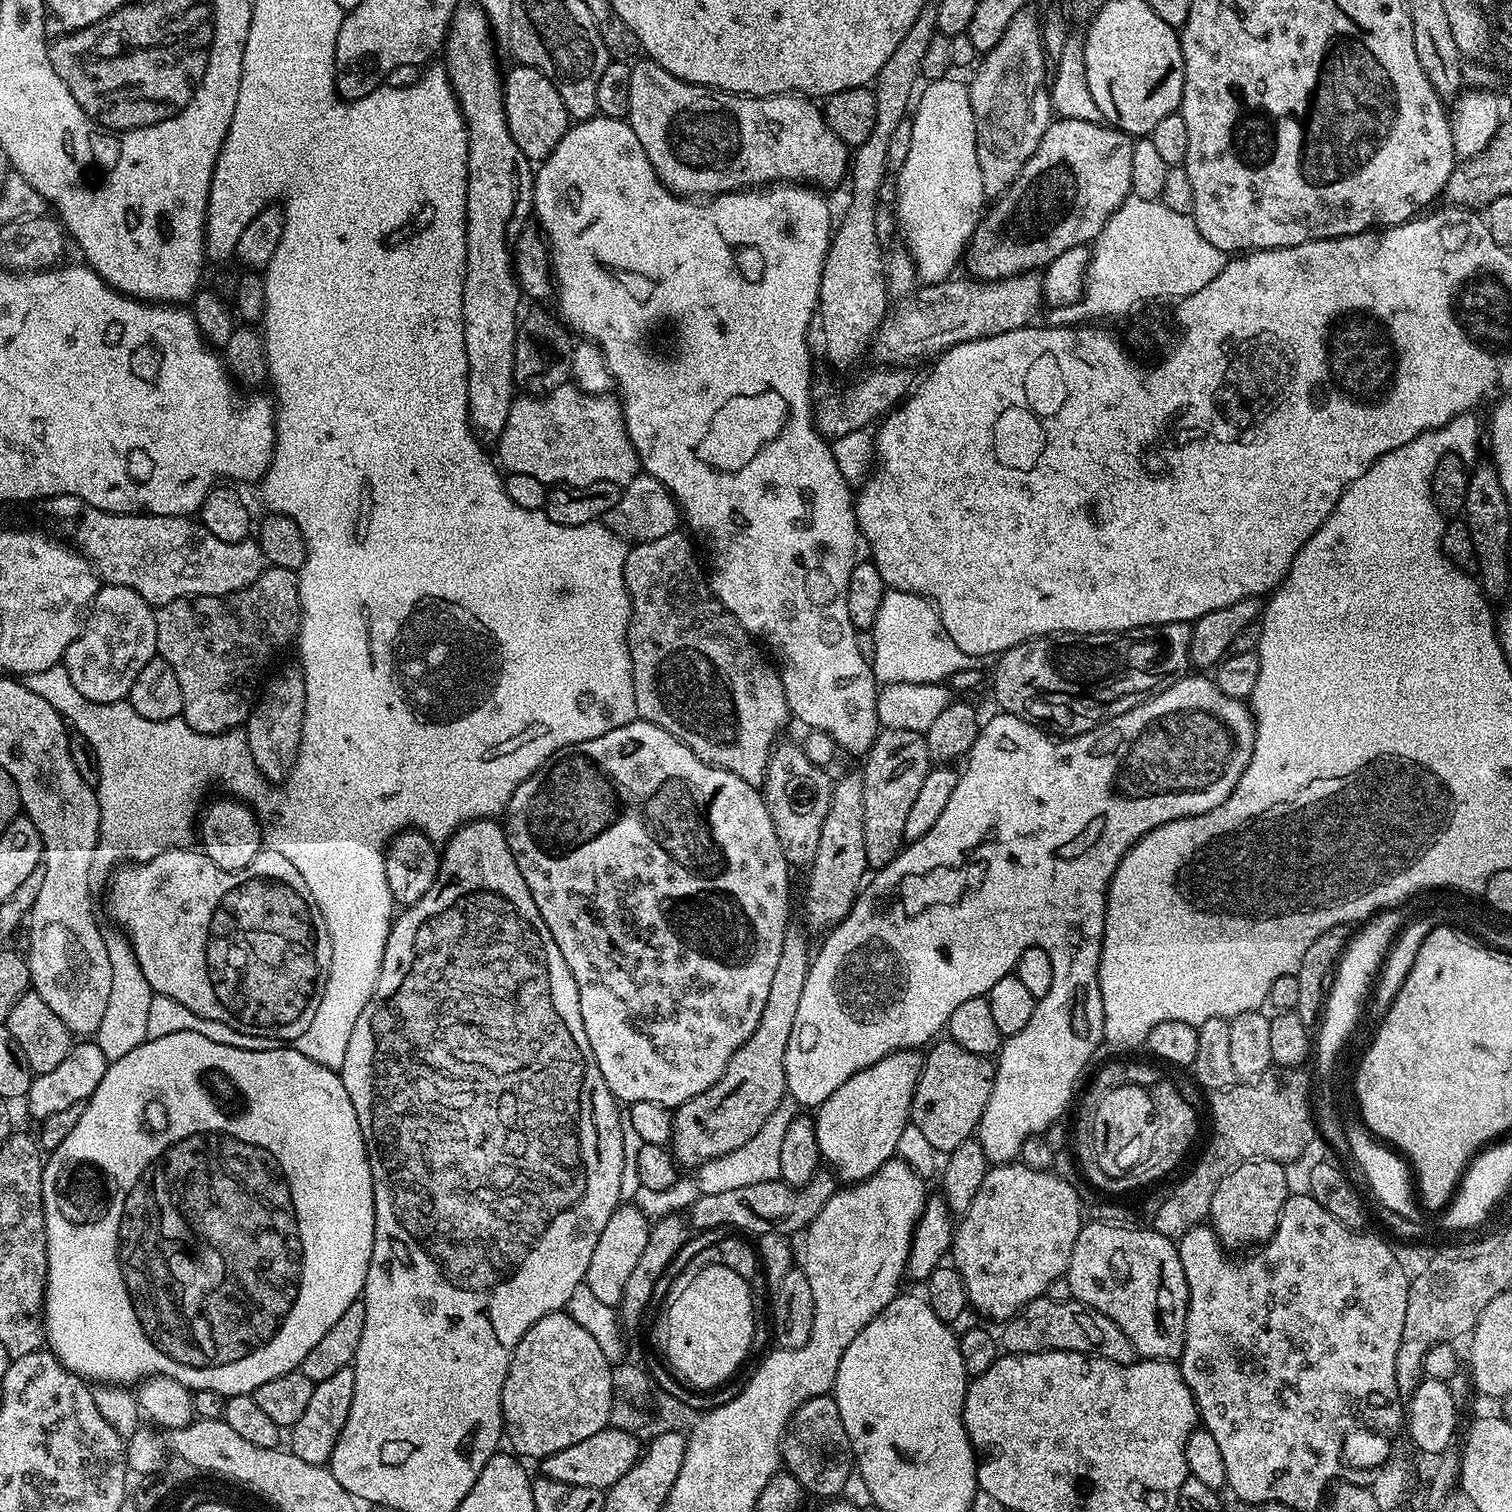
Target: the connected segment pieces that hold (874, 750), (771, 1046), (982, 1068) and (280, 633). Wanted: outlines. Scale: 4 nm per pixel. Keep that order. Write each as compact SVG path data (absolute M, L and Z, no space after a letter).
M885 728L872 743L862 767L864 778L864 821L866 862L869 869L885 868L905 847L906 817L910 814L922 782L926 782L930 761L925 733L914 730Z
M789 923L788 932L782 938L782 955L778 958L766 1006L762 1009L762 1018L758 1018L758 1026L754 1026L754 1034L738 1046L722 1078L718 1078L710 1090L675 1109L670 1151L681 1165L699 1166L745 1145L762 1129L766 1118L777 1110L778 1102L782 1102L787 1093L786 1046L790 1046L790 1030L794 1030L794 1017L798 1015L798 1002L802 999L806 974L814 955L813 949L808 949L805 929L797 924Z
M951 1038L937 1039L924 1056L922 1074L912 1099L910 1123L922 1130L922 1135L930 1141L930 1146L936 1148L937 1153L954 1151L962 1146L962 1142L973 1139L982 1110L986 1110L986 1102L990 1102L995 1077L996 1069L989 1057L962 1050L962 1046L955 1044Z
M265 567L264 572L250 586L242 590L234 590L225 596L188 596L184 600L175 600L169 604L161 604L155 609L156 629L158 638L156 639L156 651L159 659L170 662L170 667L174 669L174 675L178 678L178 686L182 686L182 702L184 710L182 718L194 731L202 734L218 734L219 732L231 732L239 729L247 721L252 713L252 705L258 699L258 689L265 679L264 671L272 664L272 659L287 646L288 643L295 641L300 634L300 578L291 568Z

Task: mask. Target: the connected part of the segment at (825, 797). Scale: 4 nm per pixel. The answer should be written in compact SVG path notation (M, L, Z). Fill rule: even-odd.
M777 743L772 750L772 757L768 759L768 769L764 775L762 785L762 795L764 805L770 814L770 822L774 822L774 834L778 834L778 846L782 846L782 854L788 859L789 865L793 869L803 869L811 865L812 860L818 854L818 838L822 838L822 826L826 822L826 810L830 810L832 801L833 777L828 777L829 773L823 768L819 768L810 758L806 758L803 747L799 743L783 744Z

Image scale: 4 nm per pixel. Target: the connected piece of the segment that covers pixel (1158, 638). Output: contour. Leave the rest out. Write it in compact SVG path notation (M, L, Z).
M1170 622L1169 624L1152 624L1149 628L1131 628L1125 632L1065 632L1050 636L1038 636L1035 640L1027 640L1018 646L999 653L998 659L995 661L995 663L997 662L996 673L990 676L990 684L992 680L992 692L996 695L997 709L1000 712L1008 712L1012 716L1017 716L1023 720L1031 720L1033 724L1060 738L1077 736L1083 732L1088 732L1092 728L1097 728L1104 721L1114 719L1118 714L1129 712L1133 704L1156 695L1162 689L1169 688L1175 680L1182 679L1190 668L1188 655L1190 654L1191 633L1191 623Z

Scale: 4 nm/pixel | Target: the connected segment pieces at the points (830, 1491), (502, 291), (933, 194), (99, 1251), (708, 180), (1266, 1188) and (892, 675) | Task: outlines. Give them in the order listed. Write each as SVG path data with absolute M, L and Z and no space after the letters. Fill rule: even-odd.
M835 1395L810 1398L810 1402L795 1412L780 1441L780 1455L783 1467L792 1473L809 1497L836 1498L843 1493L846 1478L854 1471L854 1461L850 1438L846 1434L846 1426L842 1426L842 1414L838 1414Z
M479 6L457 7L448 28L448 38L442 49L443 67L452 83L452 91L460 104L460 113L468 124L468 197L466 198L466 266L464 267L464 293L462 314L464 315L464 337L468 359L468 420L472 424L477 440L499 441L502 426L510 418L510 406L514 399L514 362L518 339L518 317L522 293L516 283L514 267L514 241L533 215L532 181L533 165L518 150L514 138L510 138L510 126L504 113L504 81L502 71L496 65L496 48L492 45L494 29Z
M952 79L923 85L924 93L922 88L910 116L910 154L906 166L895 177L896 220L908 243L906 251L914 262L917 277L925 285L938 284L955 273L952 271L959 260L961 263L986 208L968 84Z
M183 1032L183 1033L182 1033L182 1034L166 1034L166 1038L154 1038L154 1039L153 1039L153 1040L149 1040L149 1039L147 1039L147 1040L145 1040L145 1041L144 1041L144 1043L143 1043L143 1044L139 1044L139 1046L138 1046L138 1047L137 1047L137 1048L135 1048L135 1049L134 1049L134 1050L130 1050L130 1054L125 1054L125 1055L124 1055L124 1056L123 1056L123 1057L122 1057L122 1058L118 1058L118 1059L117 1059L117 1060L113 1060L113 1061L111 1061L111 1063L109 1063L109 1065L108 1065L108 1069L107 1069L107 1070L106 1070L106 1074L102 1074L102 1082L98 1082L98 1090L94 1090L94 1094L93 1094L93 1095L92 1095L92 1096L91 1096L91 1097L90 1097L90 1098L89 1098L89 1099L88 1099L88 1101L87 1101L87 1102L86 1102L86 1103L85 1103L85 1104L84 1104L84 1109L83 1109L83 1110L82 1110L82 1118L78 1118L78 1126L74 1126L74 1130L72 1130L72 1131L71 1131L71 1132L70 1132L70 1134L69 1134L69 1135L68 1135L68 1137L66 1137L66 1139L64 1139L64 1140L63 1140L63 1141L62 1141L62 1146L58 1146L58 1147L57 1147L57 1148L56 1148L56 1149L55 1149L55 1150L54 1150L54 1151L53 1151L53 1152L51 1152L51 1154L50 1154L50 1155L49 1155L49 1156L48 1156L48 1157L47 1157L47 1159L45 1159L45 1162L44 1162L44 1177L43 1177L43 1178L42 1178L42 1206L43 1206L43 1207L44 1207L44 1217L45 1217L45 1218L46 1218L46 1254L47 1254L47 1255L48 1255L48 1277L47 1277L47 1278L46 1278L46 1286L45 1286L45 1287L44 1287L44 1339L45 1339L45 1341L46 1341L46 1344L47 1344L47 1347L48 1347L48 1348L49 1348L49 1349L50 1349L50 1351L51 1351L51 1353L52 1353L52 1355L53 1355L53 1356L56 1356L56 1357L58 1357L58 1359L60 1359L60 1361L61 1361L61 1362L62 1362L62 1366L66 1366L66 1370L70 1370L70 1371L71 1371L71 1372L73 1372L73 1374L74 1374L74 1375L75 1375L75 1376L78 1376L78 1377L81 1377L81 1378L83 1378L83 1379L84 1379L84 1380L85 1380L85 1381L88 1381L88 1382L99 1382L99 1383L100 1383L100 1384L101 1384L101 1385L104 1385L104 1386L132 1386L132 1385L135 1385L135 1384L136 1384L136 1383L137 1383L137 1382L140 1382L140 1381L143 1381L143 1380L144 1380L144 1379L145 1379L145 1378L147 1378L147 1377L149 1377L149 1376L173 1376L173 1377L174 1377L174 1379L176 1379L176 1380L177 1380L177 1381L178 1381L178 1382L182 1382L182 1383L183 1383L183 1384L185 1384L185 1385L186 1385L186 1386L187 1386L187 1387L188 1387L188 1388L190 1388L190 1389L193 1389L193 1390L195 1390L195 1391L196 1391L196 1392L201 1392L201 1391L202 1391L202 1390L218 1390L218 1394L222 1394L222 1395L223 1395L223 1396L225 1396L225 1398L227 1398L227 1397L229 1397L229 1396L246 1396L246 1395L249 1395L249 1394L252 1394L252 1393L255 1393L255 1390L256 1390L256 1388L257 1388L257 1387L258 1387L258 1386L262 1386L262 1382L270 1382L270 1378L278 1378L278 1377L279 1377L279 1376L281 1376L281 1375L282 1375L282 1374L286 1374L286 1373L287 1373L287 1372L295 1372L295 1371L297 1371L297 1369L299 1369L299 1366L300 1366L300 1363L302 1363L302 1362L303 1362L303 1361L304 1361L304 1359L305 1359L305 1358L306 1358L306 1354L310 1354L310 1350L314 1350L314 1346L318 1346L318 1342L322 1342L322 1338L326 1338L326 1334L327 1334L327 1333L328 1333L328 1332L329 1332L329 1330L330 1330L330 1329L332 1329L332 1327L333 1327L333 1326L334 1326L334 1322L338 1322L338 1318L342 1318L342 1314L343 1314L343 1313L344 1313L344 1311L345 1311L345 1310L346 1310L346 1306L350 1306L350 1305L351 1305L351 1304L352 1304L352 1303L354 1303L354 1302L355 1302L355 1300L358 1300L358 1299L361 1299L361 1296L362 1296L362 1293L363 1293L363 1291L364 1291L364 1283L365 1283L365 1282L366 1282L366 1274L367 1274L367 1273L368 1273L368 1267L369 1267L369 1266L370 1266L370 1254L371 1254L371 1253L372 1253L372 1247L373 1247L373 1246L374 1246L374 1186L373 1186L373 1185L372 1185L372 1171L371 1171L371 1170L370 1170L370 1162L369 1162L369 1161L368 1161L368 1151L367 1151L367 1150L366 1150L366 1146L365 1146L365 1145L364 1145L364 1139L363 1139L363 1138L362 1138L362 1126L358 1126L358 1114L354 1114L354 1102L350 1102L350 1094L346 1094L346 1086L345 1086L345 1085L344 1085L344 1083L343 1083L343 1082L342 1082L342 1078L341 1078L341 1077L340 1077L340 1073L339 1073L339 1071L337 1071L337 1069L334 1069L334 1068L327 1068L327 1067L326 1067L326 1066L318 1066L318 1062L310 1062L310 1058L306 1058L306 1054L298 1054L298 1050L297 1050L297 1049L296 1049L296 1048L295 1048L295 1046L266 1046L266 1047L264 1047L264 1048L263 1048L263 1049L262 1049L262 1050L238 1050L238 1046L222 1046L222 1042L210 1042L210 1038L205 1038L205 1036L203 1036L203 1034L194 1034L194 1033L193 1033L193 1032Z
M640 58L630 67L630 106L626 117L628 124L638 134L638 142L642 142L642 150L646 150L646 158L650 158L650 166L658 174L658 178L669 190L678 196L685 198L695 197L695 192L705 192L705 197L711 198L722 192L738 192L741 190L752 190L757 186L771 186L777 182L803 182L808 186L815 186L820 190L829 190L835 184L845 183L850 172L850 156L844 152L760 152L760 148L837 148L845 147L842 138L830 130L824 121L824 113L819 107L816 108L811 99L800 94L785 94L783 96L741 96L738 92L721 92L718 88L707 88L701 84L691 84L674 74L670 74L663 66L654 63L647 58Z
M1246 1160L1232 1168L1210 1202L1210 1227L1225 1249L1236 1250L1239 1244L1259 1246L1272 1236L1282 1214L1282 1206L1288 1201L1288 1172L1279 1160Z
M885 591L882 606L878 606L878 618L872 624L870 635L872 635L872 656L870 652L872 673L876 675L881 685L890 683L938 684L947 681L949 676L973 667L974 664L973 657L958 650L954 638L946 634L946 626L942 626L935 607L925 597L916 596L912 592Z

